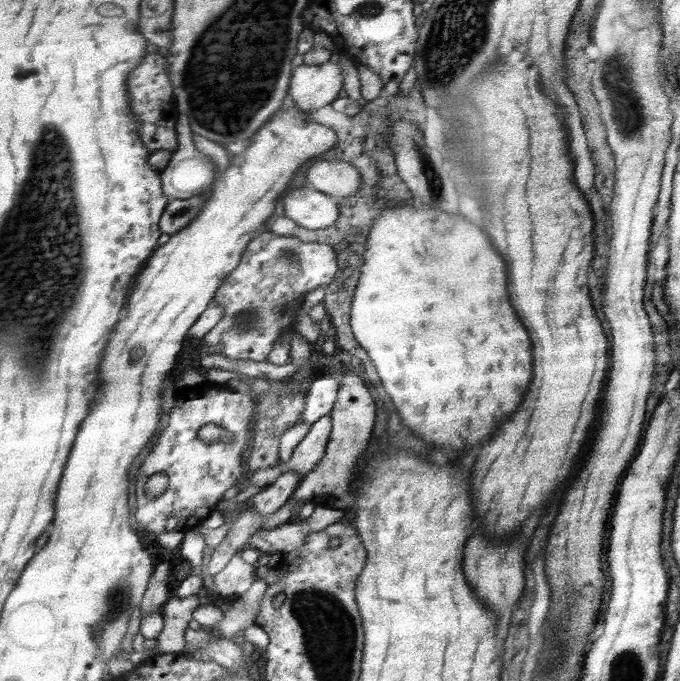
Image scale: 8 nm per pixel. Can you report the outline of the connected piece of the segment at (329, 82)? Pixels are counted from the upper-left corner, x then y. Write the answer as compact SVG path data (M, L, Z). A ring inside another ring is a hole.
M326 61L316 66L300 65L292 69L288 96L298 110L312 113L338 97L344 75L340 62Z

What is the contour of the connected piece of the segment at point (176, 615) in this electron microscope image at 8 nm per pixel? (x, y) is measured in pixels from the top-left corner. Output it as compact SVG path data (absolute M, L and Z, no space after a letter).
M197 595L180 598L171 597L163 606L163 629L160 636L156 637L156 654L178 653L186 645L184 632L192 620L192 613L199 605Z

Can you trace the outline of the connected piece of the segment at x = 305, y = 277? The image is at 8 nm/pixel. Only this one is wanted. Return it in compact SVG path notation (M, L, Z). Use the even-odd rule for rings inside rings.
M263 230L256 234L246 245L246 250L242 251L242 257L236 268L228 273L226 279L222 280L220 287L216 289L213 299L218 305L224 307L224 316L210 332L203 336L201 343L206 346L222 343L223 348L220 353L234 362L237 360L267 361L276 337L282 331L293 329L296 314L300 310L306 294L319 285L328 285L336 276L336 271L341 267L336 260L336 254L328 244L306 243L296 237L278 235L270 230Z

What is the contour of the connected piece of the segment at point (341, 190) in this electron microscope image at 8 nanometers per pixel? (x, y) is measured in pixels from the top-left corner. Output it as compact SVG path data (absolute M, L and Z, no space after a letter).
M320 157L306 170L306 180L310 187L335 198L354 195L362 181L353 164Z

